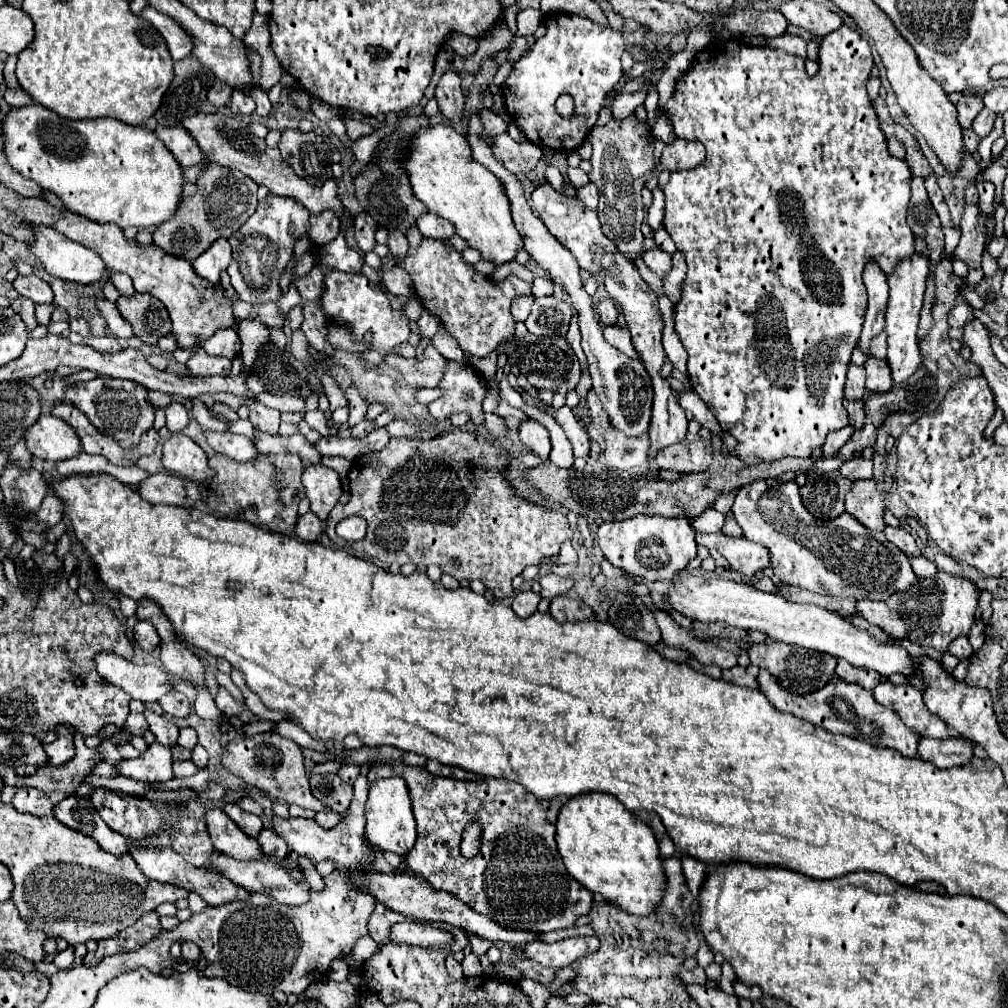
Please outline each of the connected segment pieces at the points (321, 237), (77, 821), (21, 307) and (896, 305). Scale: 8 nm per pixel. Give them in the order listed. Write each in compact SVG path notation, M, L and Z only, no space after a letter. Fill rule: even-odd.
M322 211L320 215L310 217L310 239L318 245L330 243L340 233L340 219L332 211Z
M66 797L58 805L54 805L54 817L88 837L92 837L104 851L110 851L112 855L124 855L128 851L126 837L112 831L100 815L94 811L94 805L86 797Z
M16 297L16 299L12 301L12 307L22 315L22 319L24 319L24 323L26 323L28 331L32 331L32 329L36 327L36 319L34 319L34 303L32 303L30 299L26 299L26 297Z
M914 253L910 259L902 261L894 275L888 277L890 285L890 299L888 299L888 311L886 311L886 333L888 333L888 363L892 367L892 379L896 383L902 383L908 379L922 363L918 359L918 341L916 331L920 323L920 311L924 303L924 291L926 291L926 279L930 275L930 263L924 255Z

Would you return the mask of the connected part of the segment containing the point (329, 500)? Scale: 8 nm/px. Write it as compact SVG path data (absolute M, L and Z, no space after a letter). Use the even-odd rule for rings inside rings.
M324 465L306 467L302 473L302 485L310 499L310 509L324 521L342 494L338 473Z

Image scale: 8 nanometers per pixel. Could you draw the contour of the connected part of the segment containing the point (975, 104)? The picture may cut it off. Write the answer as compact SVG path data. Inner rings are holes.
M964 95L956 103L956 109L958 109L960 127L962 129L970 129L972 127L972 121L976 119L976 115L984 109L984 103L982 103L982 97L978 97L978 95Z

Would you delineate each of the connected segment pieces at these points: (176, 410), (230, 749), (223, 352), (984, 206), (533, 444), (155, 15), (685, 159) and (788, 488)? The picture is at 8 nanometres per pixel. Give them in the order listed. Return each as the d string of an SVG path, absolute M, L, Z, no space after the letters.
M170 403L166 407L166 427L170 433L178 433L186 427L188 423L188 415L186 415L186 407L182 403Z
M262 733L230 741L226 745L222 763L228 767L230 773L238 775L244 783L266 791L276 801L284 801L288 805L300 805L312 811L330 811L328 807L322 805L322 801L314 799L314 795L310 793L308 775L304 769L304 757L300 753L300 747L290 739L284 739L276 733Z
M218 329L210 339L202 341L200 347L216 357L226 357L226 359L234 359L240 353L240 337L236 333L236 329Z
M978 181L976 183L980 191L980 211L982 213L992 213L992 201L994 201L994 183L990 181Z
M530 419L520 425L520 441L526 451L540 459L548 459L552 448L549 433L539 421Z
M146 7L138 17L152 23L156 27L156 31L166 39L166 47L174 61L180 61L190 55L190 49L192 49L190 35L184 29L180 29L180 25L176 21L172 21L168 15L162 15L160 11Z
M676 139L674 143L666 145L658 165L660 171L682 171L682 169L694 169L704 161L704 145L696 141L686 141L686 139Z
M758 479L750 485L744 485L738 489L732 513L742 527L742 535L750 541L756 541L764 545L770 551L770 567L774 569L774 575L782 579L782 583L798 585L802 589L814 591L814 593L830 593L840 597L854 597L854 599L886 599L894 591L904 591L910 587L910 583L916 583L916 575L908 563L908 557L890 543L882 531L872 531L858 523L850 513L844 513L830 521L818 521L810 517L810 513L804 509L798 485L794 481L768 481Z

